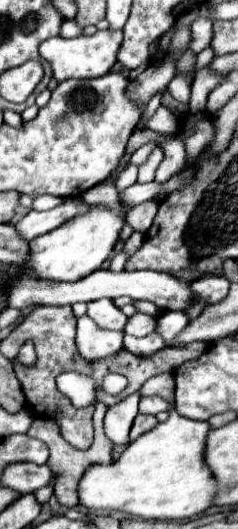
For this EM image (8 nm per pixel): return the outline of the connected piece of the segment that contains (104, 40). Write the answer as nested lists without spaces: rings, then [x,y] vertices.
[[[102,30],[94,36],[80,36],[80,38],[50,38],[40,44],[40,56],[52,64],[54,78],[58,82],[70,78],[98,78],[112,70],[117,62],[117,53],[123,41],[121,30]]]

